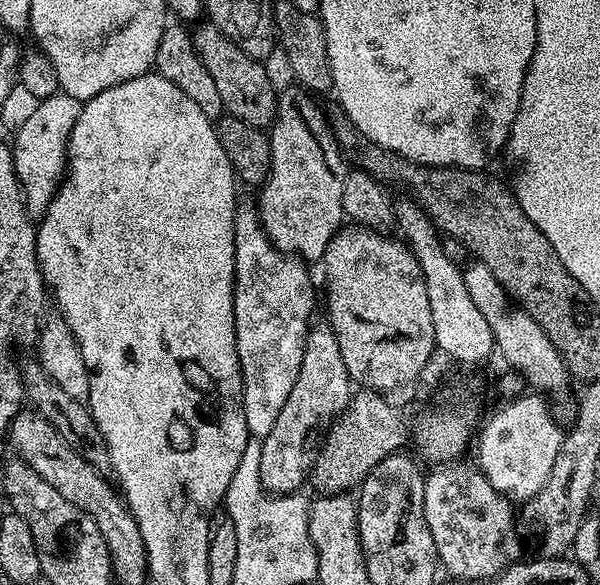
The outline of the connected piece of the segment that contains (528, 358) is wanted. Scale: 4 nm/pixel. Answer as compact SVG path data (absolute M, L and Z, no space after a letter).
M471 261L471 265L463 269L463 282L474 306L478 307L491 328L493 343L497 353L504 358L509 369L519 372L529 385L532 384L537 393L564 392L570 385L568 368L560 357L557 348L550 342L544 327L524 309L511 305L508 293L493 276L493 272L480 261Z

